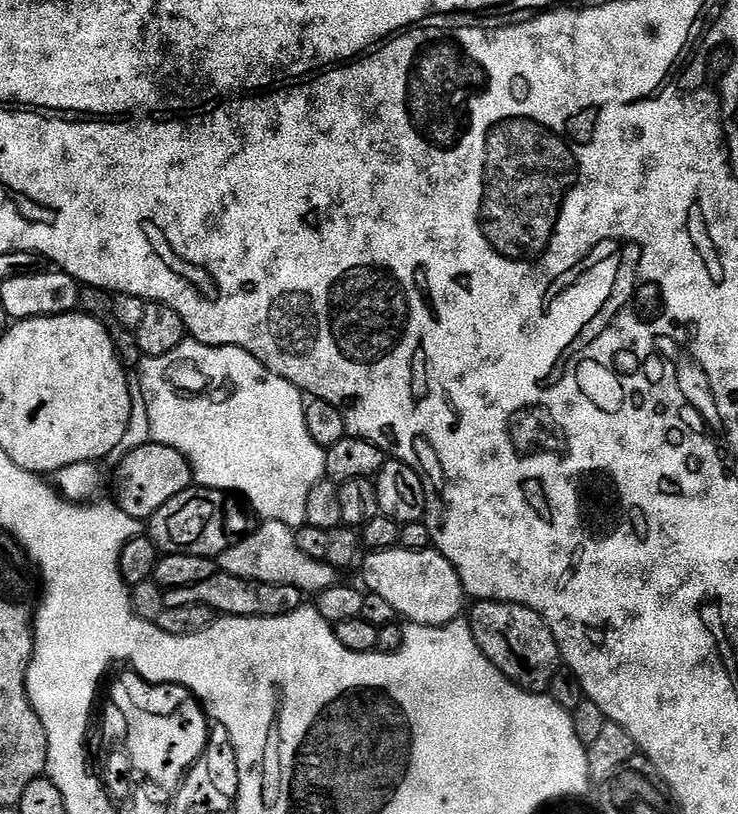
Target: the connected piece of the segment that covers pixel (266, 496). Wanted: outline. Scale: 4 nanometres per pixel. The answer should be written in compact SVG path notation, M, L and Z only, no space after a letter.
M188 338L183 344L179 344L170 354L162 354L162 358L145 356L140 361L138 369L140 375L140 392L144 395L144 412L148 418L150 428L149 436L155 443L170 446L178 450L188 460L191 466L193 481L202 488L218 489L225 494L240 492L261 515L261 519L282 522L290 525L294 530L303 527L306 520L306 502L309 501L310 490L316 484L325 479L325 454L306 427L305 420L305 399L300 389L284 378L279 378L276 374L267 370L256 358L251 356L246 350L235 348L234 346L222 346L215 348L209 344L199 344L198 341Z

